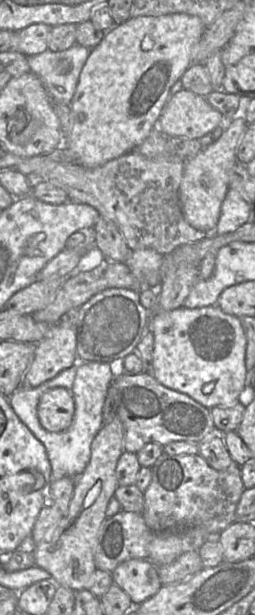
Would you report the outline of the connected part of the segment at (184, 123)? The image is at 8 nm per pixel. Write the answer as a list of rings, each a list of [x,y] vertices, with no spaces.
[[[183,88],[168,98],[157,126],[167,137],[200,139],[225,122],[205,97]]]

